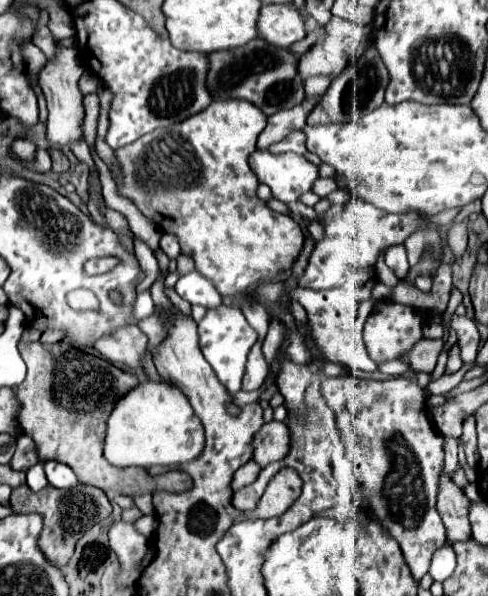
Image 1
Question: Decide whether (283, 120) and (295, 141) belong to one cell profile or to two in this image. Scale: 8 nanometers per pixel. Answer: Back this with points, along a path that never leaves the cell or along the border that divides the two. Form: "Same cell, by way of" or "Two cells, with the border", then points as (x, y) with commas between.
Two cells, with the border (267, 149), (274, 143), (284, 140), (284, 137), (286, 135), (289, 135), (292, 131), (303, 130)

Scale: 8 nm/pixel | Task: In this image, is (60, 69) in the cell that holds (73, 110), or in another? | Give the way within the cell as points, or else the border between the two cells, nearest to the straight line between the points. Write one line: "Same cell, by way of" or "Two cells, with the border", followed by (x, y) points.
Same cell, by way of (60, 90)

